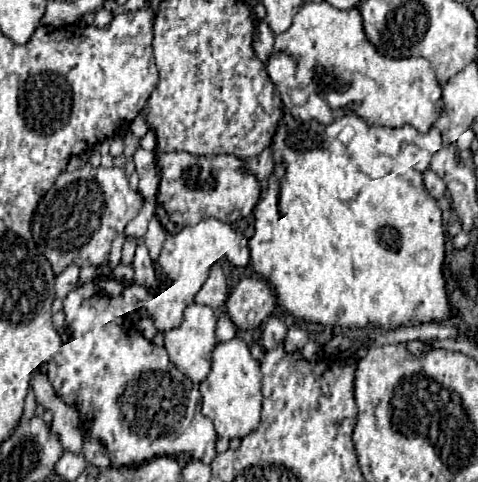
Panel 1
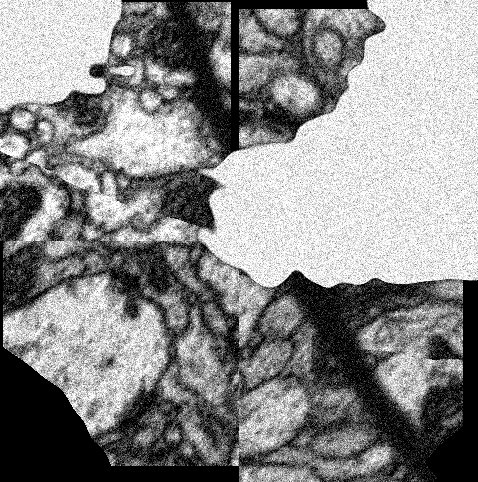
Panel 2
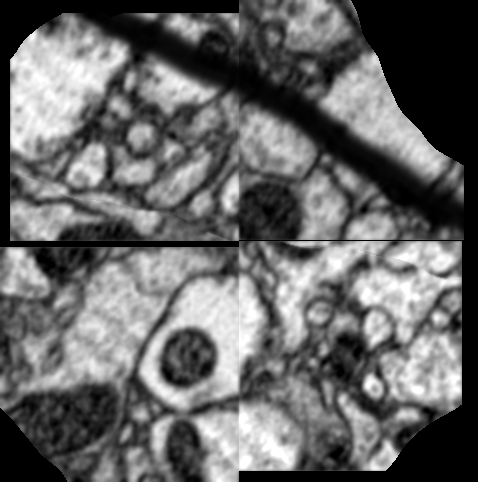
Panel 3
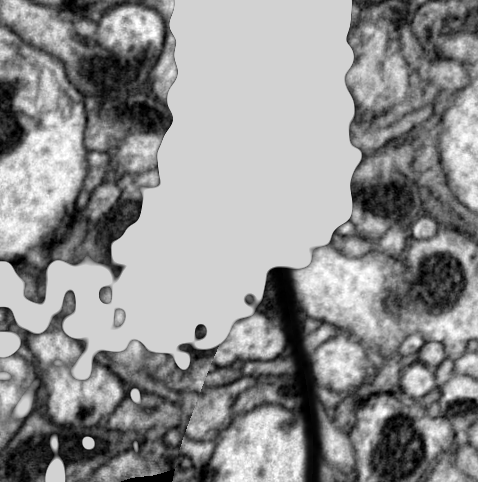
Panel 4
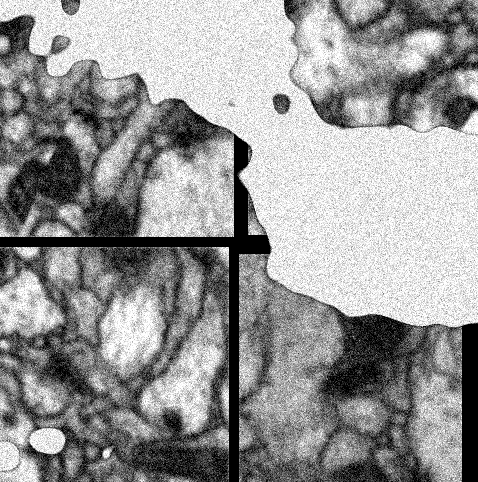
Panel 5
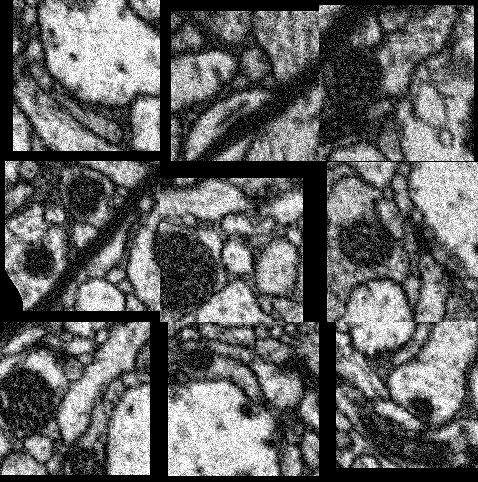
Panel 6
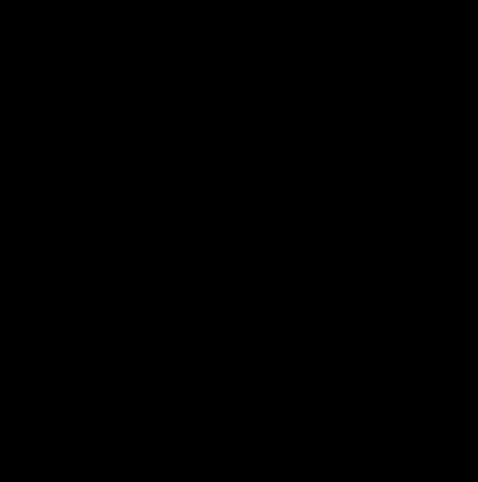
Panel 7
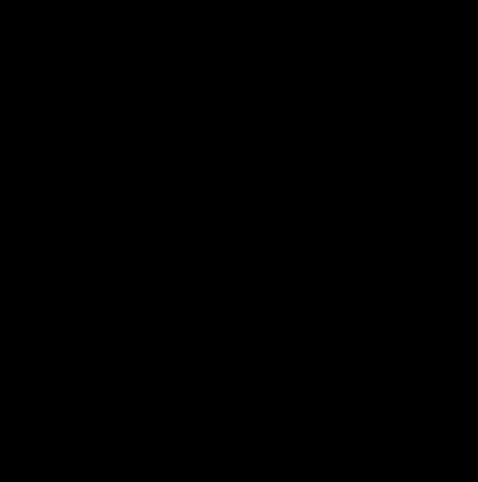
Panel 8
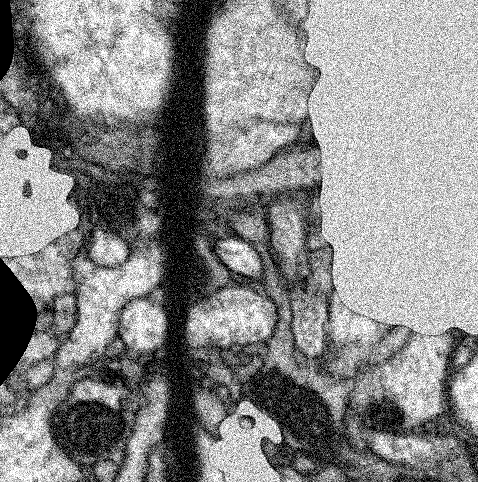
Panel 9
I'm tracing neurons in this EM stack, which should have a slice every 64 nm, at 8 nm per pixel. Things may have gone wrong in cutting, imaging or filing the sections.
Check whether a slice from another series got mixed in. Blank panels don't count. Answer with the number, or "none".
1

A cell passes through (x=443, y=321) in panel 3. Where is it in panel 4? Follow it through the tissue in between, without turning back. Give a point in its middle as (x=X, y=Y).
(x=411, y=343)

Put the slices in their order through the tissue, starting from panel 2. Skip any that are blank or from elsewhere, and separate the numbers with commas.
2, 4, 5, 6, 9, 3

